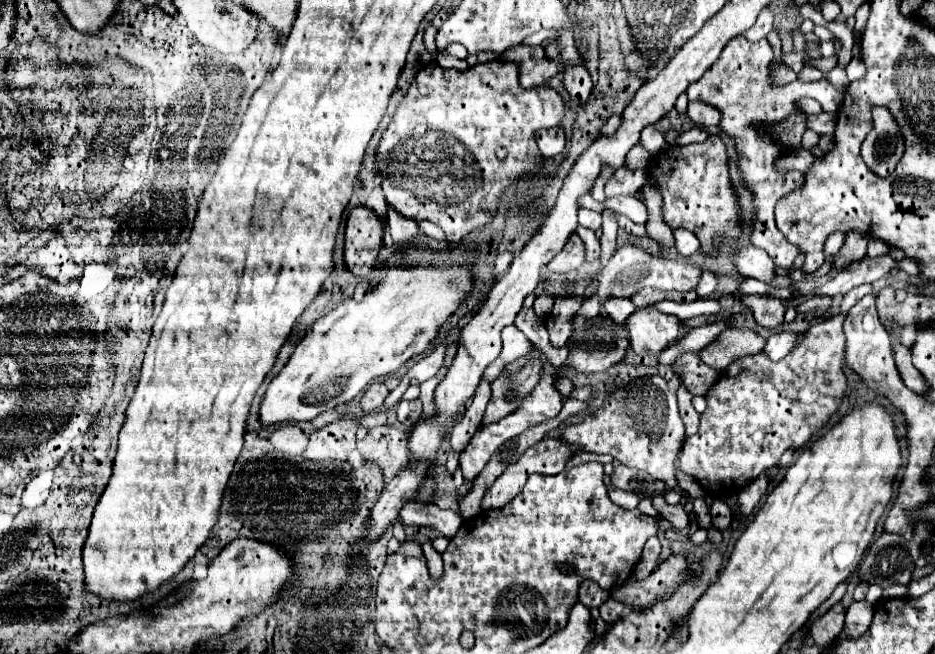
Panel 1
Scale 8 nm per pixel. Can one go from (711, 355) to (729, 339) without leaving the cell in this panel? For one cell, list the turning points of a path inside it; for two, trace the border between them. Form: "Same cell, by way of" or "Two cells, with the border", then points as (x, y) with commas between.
Same cell, by way of (719, 347)

